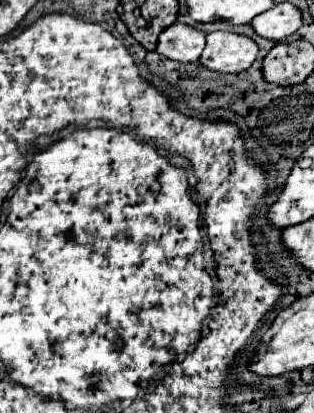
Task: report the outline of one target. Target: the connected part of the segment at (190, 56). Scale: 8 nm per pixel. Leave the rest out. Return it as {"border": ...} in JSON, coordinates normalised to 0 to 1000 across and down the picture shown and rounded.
{"border":[[[554,53],[510,82],[497,126],[516,140],[599,155],[599,150],[631,150],[650,111],[656,111],[656,87],[637,73],[592,63],[580,53]]]}

